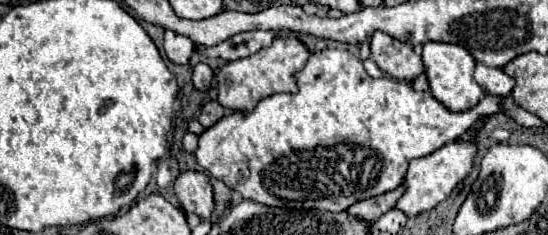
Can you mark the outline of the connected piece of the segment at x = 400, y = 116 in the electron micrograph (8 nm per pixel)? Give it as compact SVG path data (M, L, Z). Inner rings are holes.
M337 48L313 52L303 70L295 74L295 82L299 88L295 94L273 94L263 98L251 114L243 116L235 112L207 128L199 136L199 146L195 150L197 164L243 198L265 206L343 212L359 200L395 190L403 182L407 164L413 158L427 156L441 146L455 142L469 132L477 120L503 112L503 98L493 94L485 94L471 110L451 112L431 92L417 92L411 84L387 76L371 78L359 58L349 50ZM233 166L241 166L247 172L233 174Z

